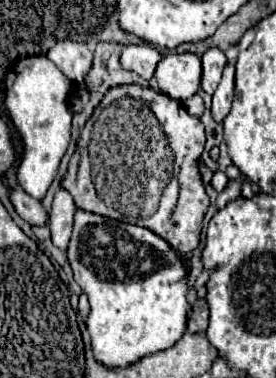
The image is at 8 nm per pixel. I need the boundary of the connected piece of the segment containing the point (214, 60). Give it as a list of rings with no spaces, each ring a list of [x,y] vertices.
[[[209,48],[203,56],[201,56],[201,64],[203,64],[203,74],[201,74],[201,88],[207,94],[213,94],[219,80],[221,80],[221,72],[227,64],[225,54],[219,48]]]

